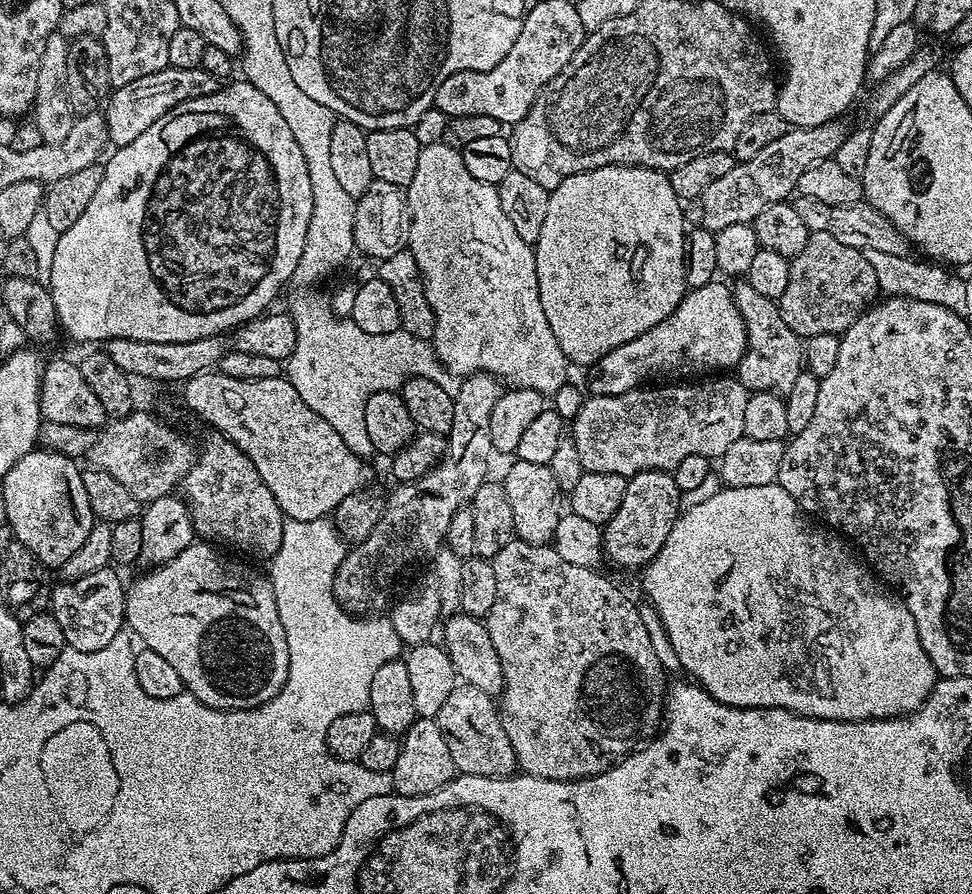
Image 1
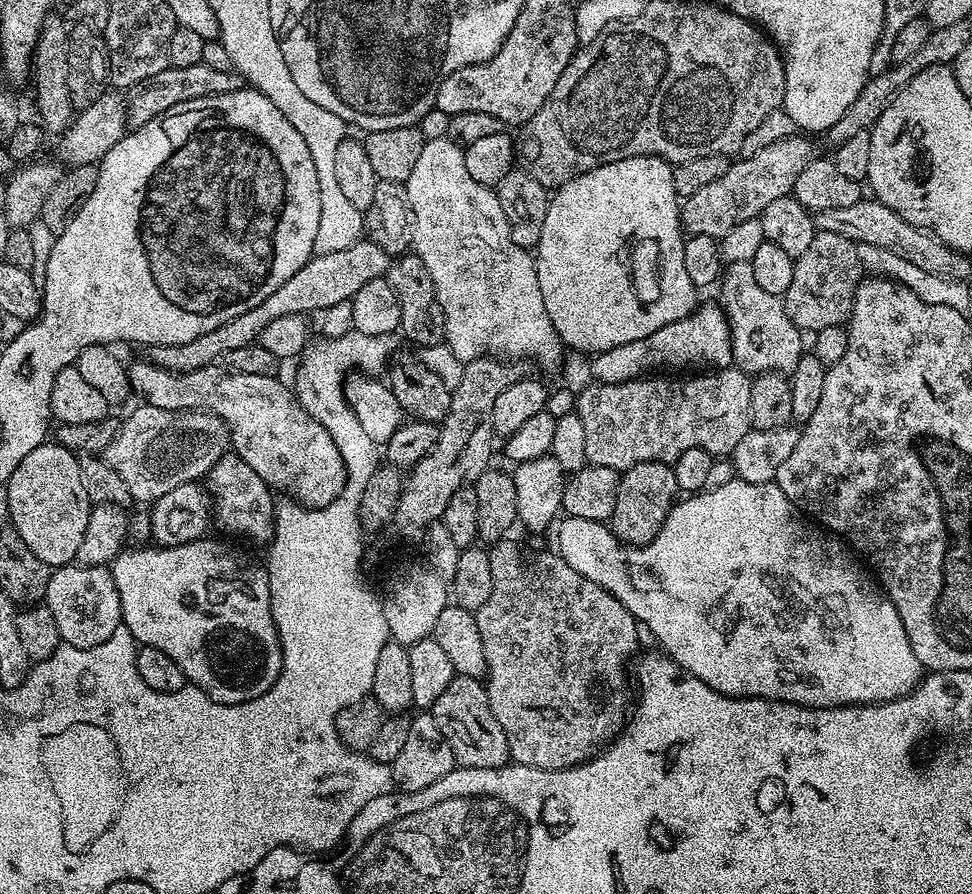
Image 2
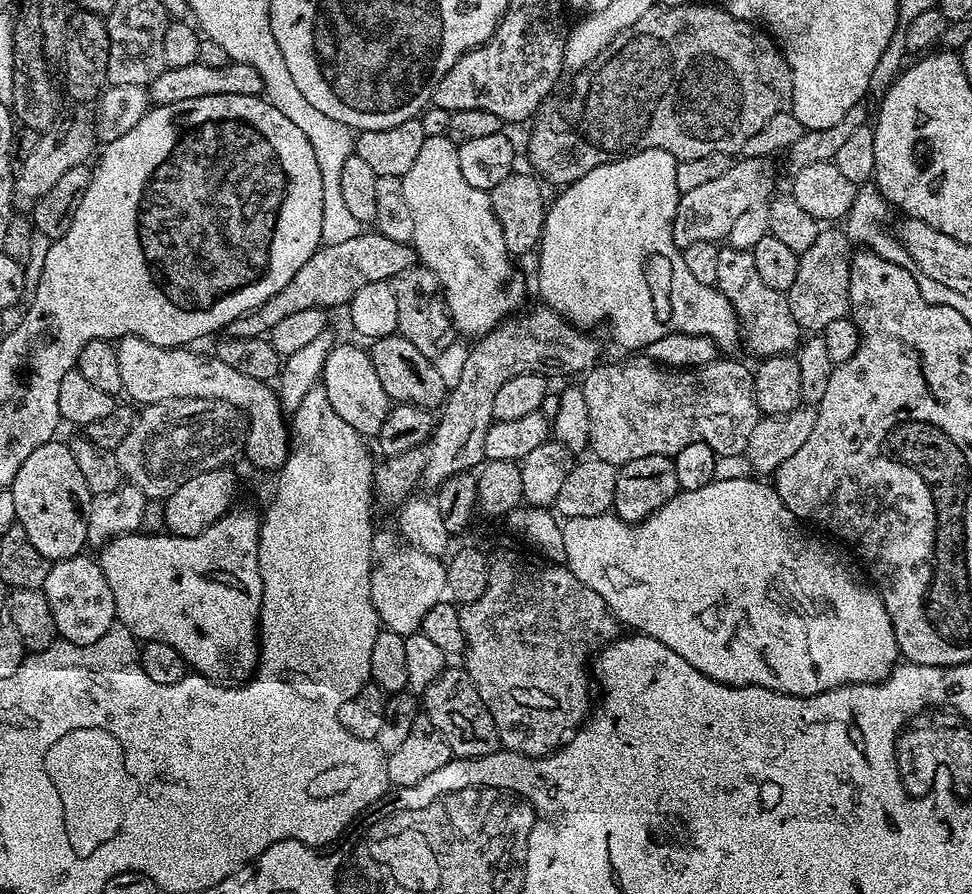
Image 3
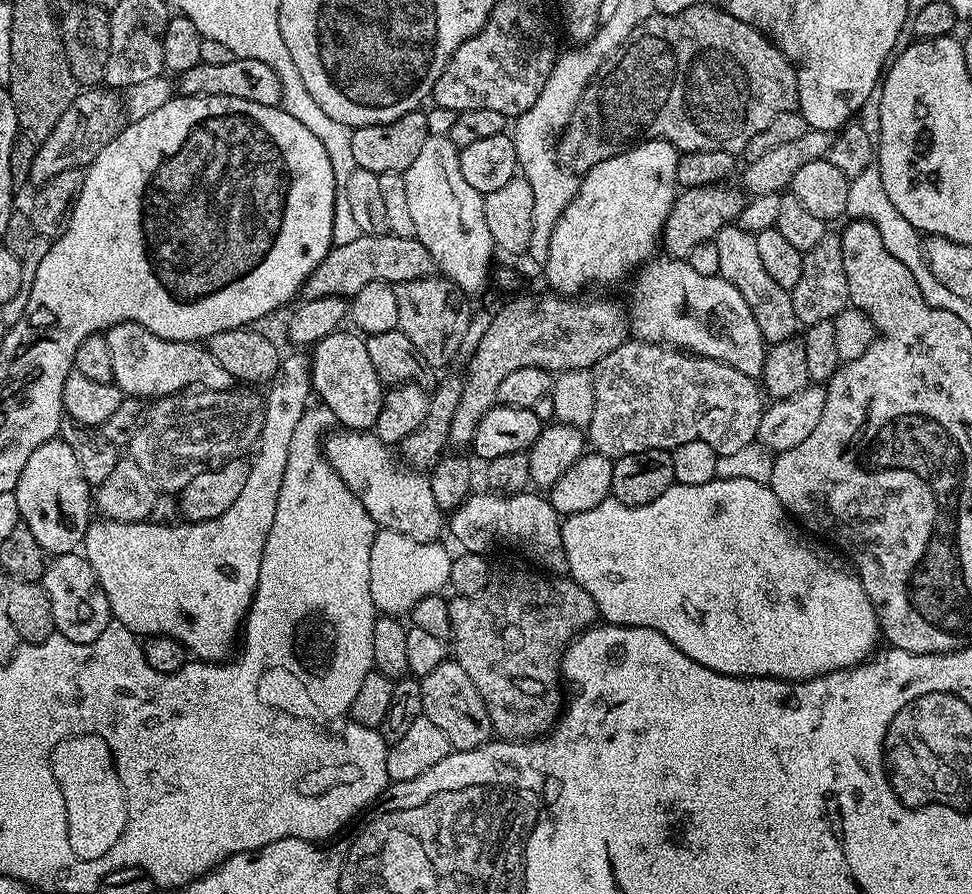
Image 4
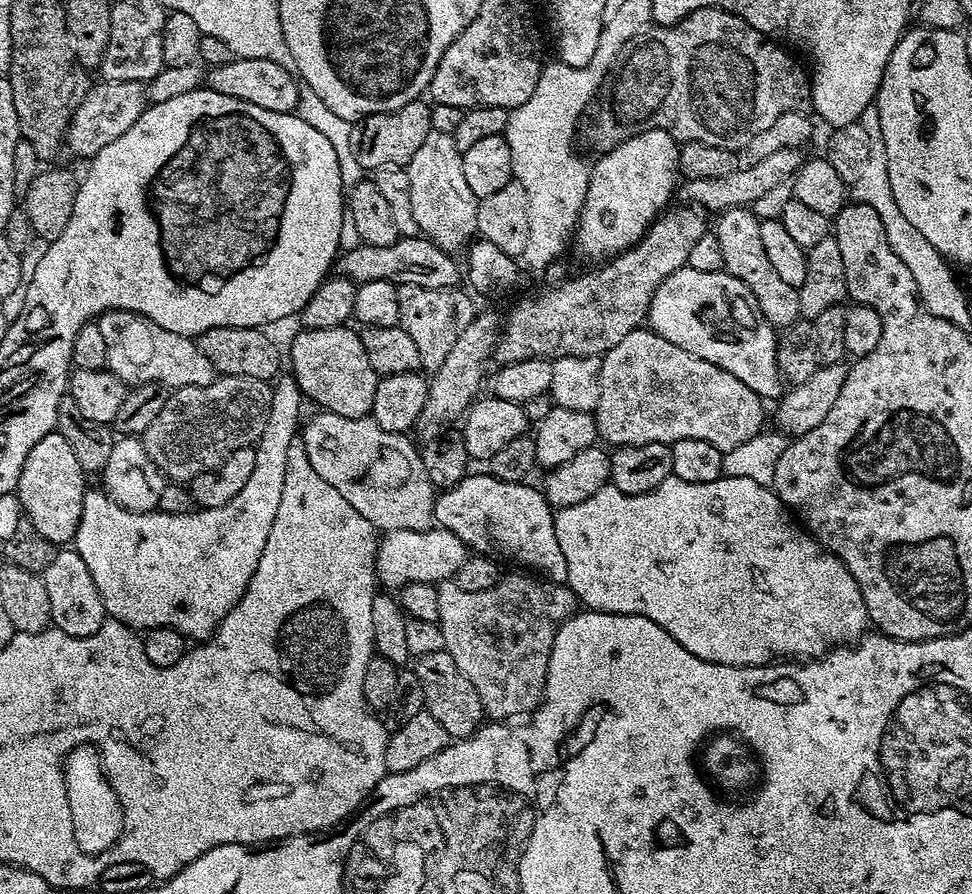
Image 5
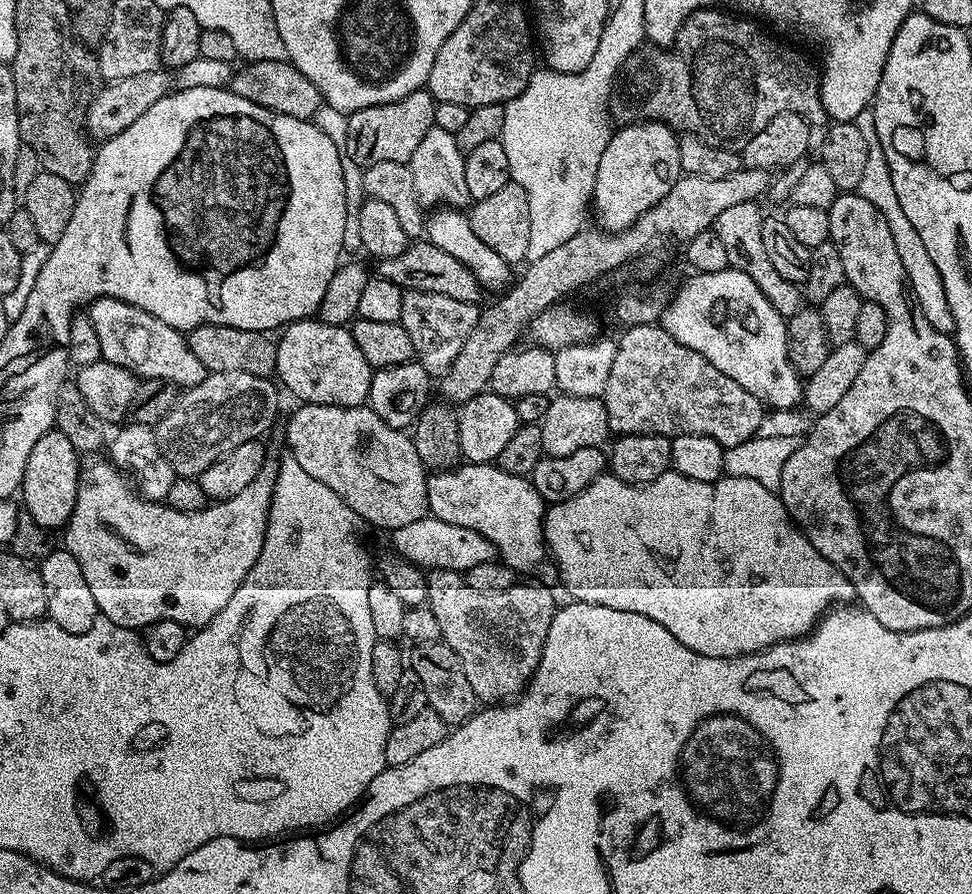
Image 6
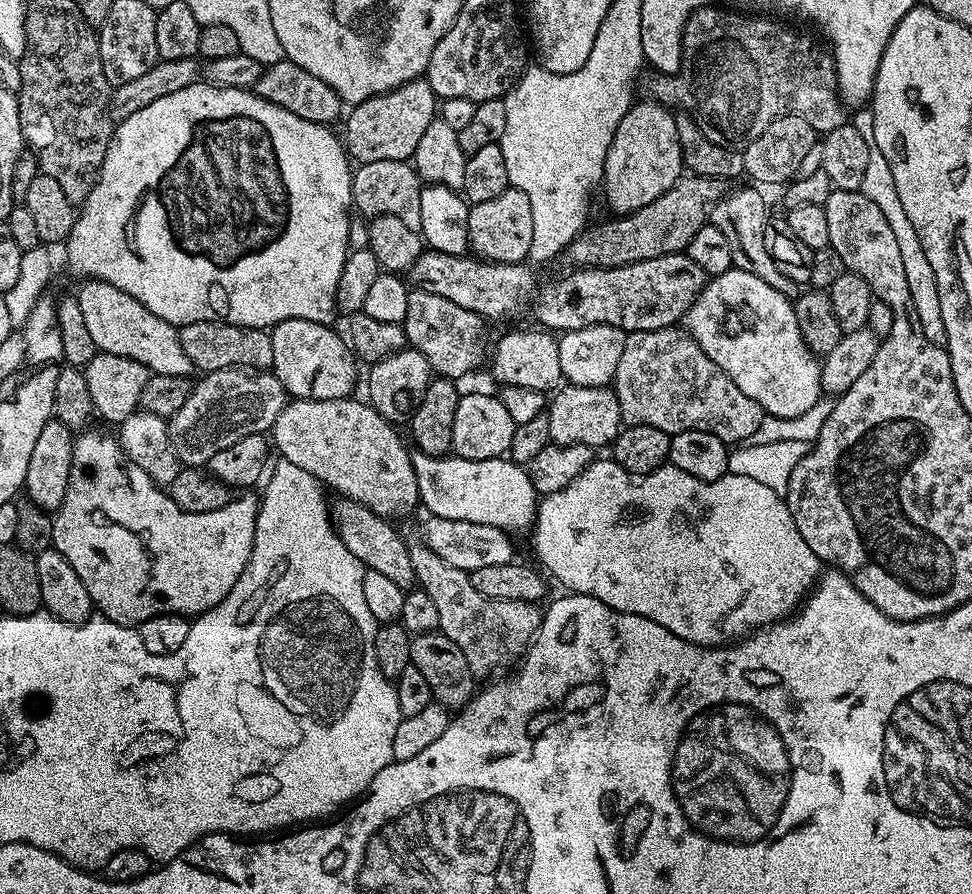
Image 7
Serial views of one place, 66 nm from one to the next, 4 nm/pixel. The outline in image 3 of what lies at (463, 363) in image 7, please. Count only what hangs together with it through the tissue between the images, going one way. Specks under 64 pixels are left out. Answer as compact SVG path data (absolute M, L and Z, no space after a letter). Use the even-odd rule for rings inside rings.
M417 266L402 270L402 274L394 277L390 283L398 306L397 333L404 336L406 342L412 343L417 350L422 350L422 354L429 358L439 358L442 350L454 343L454 329L438 278L429 268Z

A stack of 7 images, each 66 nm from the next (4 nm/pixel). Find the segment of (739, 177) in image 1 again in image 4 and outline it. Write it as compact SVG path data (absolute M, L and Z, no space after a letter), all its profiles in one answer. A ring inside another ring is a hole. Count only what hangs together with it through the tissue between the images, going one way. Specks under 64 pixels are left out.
M722 183L714 184L710 188L686 188L677 195L662 233L662 248L668 251L665 253L669 257L687 258L690 250L698 246L698 242L715 240L726 225L739 221L746 196L739 187L728 187L727 183Z

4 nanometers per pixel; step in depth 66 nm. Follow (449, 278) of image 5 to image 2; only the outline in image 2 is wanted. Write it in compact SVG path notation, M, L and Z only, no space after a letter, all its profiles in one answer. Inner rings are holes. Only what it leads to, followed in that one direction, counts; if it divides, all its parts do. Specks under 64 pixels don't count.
M367 238L354 242L354 246L346 246L346 250L334 250L321 256L313 255L290 278L286 278L286 282L282 282L282 286L278 286L278 290L274 290L270 298L258 302L258 306L245 310L230 322L222 322L218 330L202 334L194 338L194 342L153 344L147 349L147 359L168 372L189 372L205 368L207 364L215 364L221 358L227 357L230 350L257 343L262 330L277 318L286 318L286 314L315 314L326 310L326 306L351 300L354 294L358 294L358 290L362 290L362 286L366 286L366 282L381 279L387 273L389 263L388 252Z

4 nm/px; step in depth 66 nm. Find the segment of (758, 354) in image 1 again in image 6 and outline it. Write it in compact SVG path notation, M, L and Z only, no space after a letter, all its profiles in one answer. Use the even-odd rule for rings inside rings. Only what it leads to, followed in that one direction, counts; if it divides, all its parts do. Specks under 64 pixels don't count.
M747 200L739 203L738 206L729 206L722 214L718 214L714 225L718 238L722 238L722 243L726 246L726 258L731 267L737 268L742 274L750 274L766 294L766 302L778 310L785 318L790 317L802 307L802 288L801 285L790 282L774 270L774 265L770 263L770 258L766 255L766 246L762 246L762 222L765 213L760 212L761 205L754 200Z

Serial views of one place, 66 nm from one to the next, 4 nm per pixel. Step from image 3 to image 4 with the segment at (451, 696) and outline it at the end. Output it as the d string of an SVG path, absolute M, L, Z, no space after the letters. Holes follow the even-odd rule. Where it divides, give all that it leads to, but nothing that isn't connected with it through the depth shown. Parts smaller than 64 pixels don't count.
M449 658L434 666L434 670L430 670L430 674L420 680L420 689L424 707L422 714L430 718L430 722L434 722L434 726L446 734L446 738L450 738L455 751L465 752L493 739L490 714L482 702L482 694L478 694L474 682L470 682L470 674L466 674L466 670L462 670L455 659Z

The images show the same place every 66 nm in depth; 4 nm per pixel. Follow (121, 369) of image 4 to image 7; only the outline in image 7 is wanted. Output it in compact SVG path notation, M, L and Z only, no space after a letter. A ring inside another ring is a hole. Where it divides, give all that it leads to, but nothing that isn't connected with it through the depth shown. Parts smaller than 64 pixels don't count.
M88 278L81 284L84 285L78 291L78 299L96 349L142 362L149 373L157 376L193 375L190 358L186 358L186 353L182 350L177 325L158 318L158 314L150 314L150 310L146 310L146 306L142 306L138 298L130 298L130 294L118 290L118 286L110 286L104 280Z

